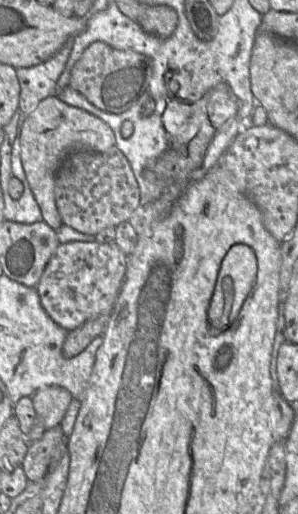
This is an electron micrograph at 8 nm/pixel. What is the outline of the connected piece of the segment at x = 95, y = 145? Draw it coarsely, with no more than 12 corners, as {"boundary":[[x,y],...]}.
{"boundary":[[42,100],[25,117],[23,169],[43,221],[63,223],[54,182],[76,150],[106,152],[111,127]]}

